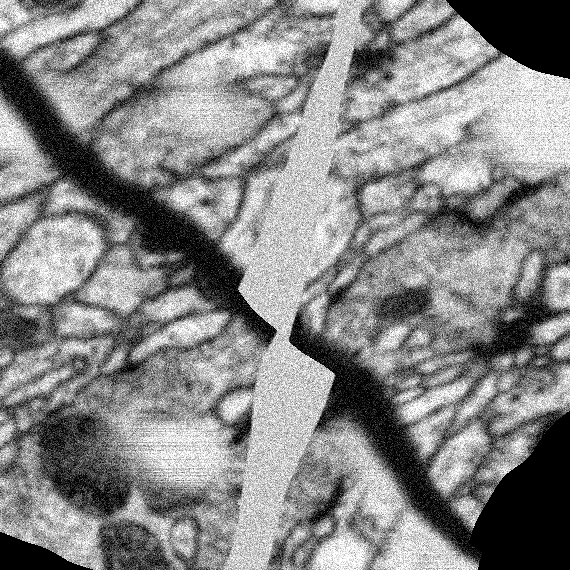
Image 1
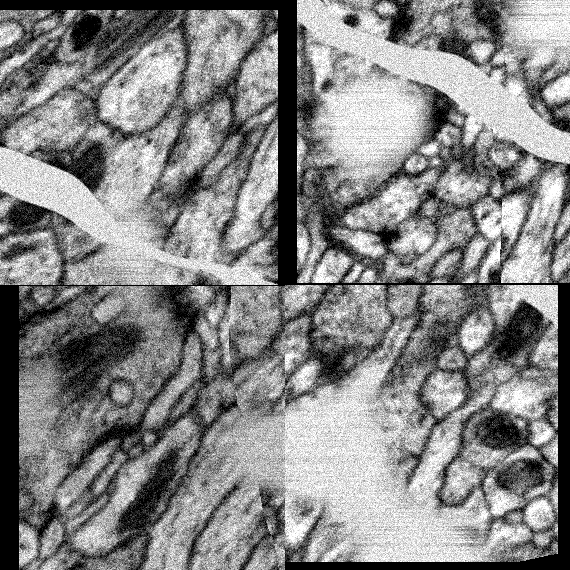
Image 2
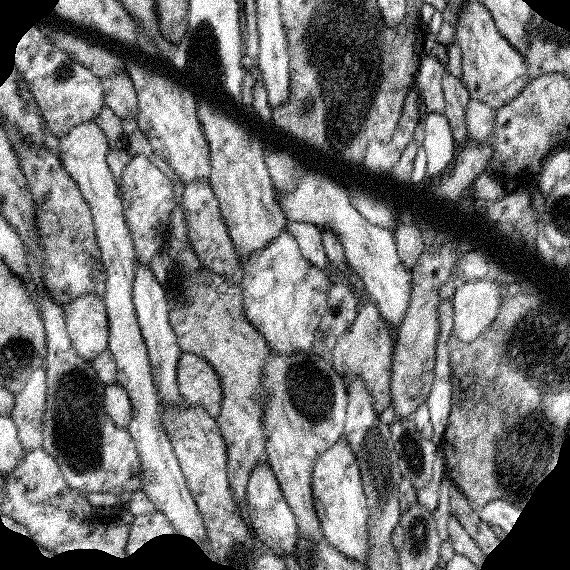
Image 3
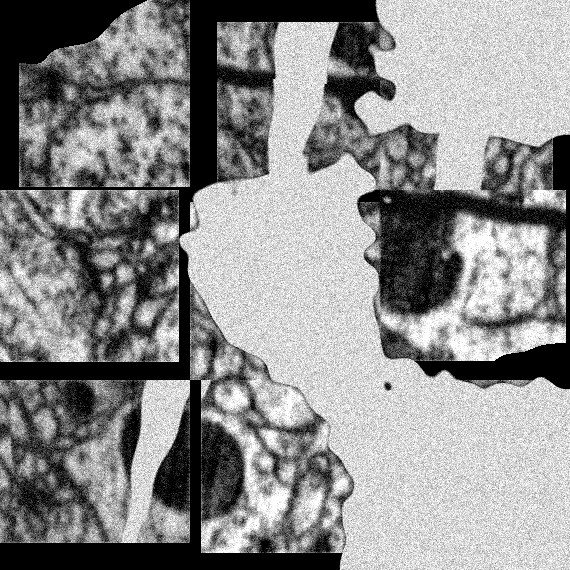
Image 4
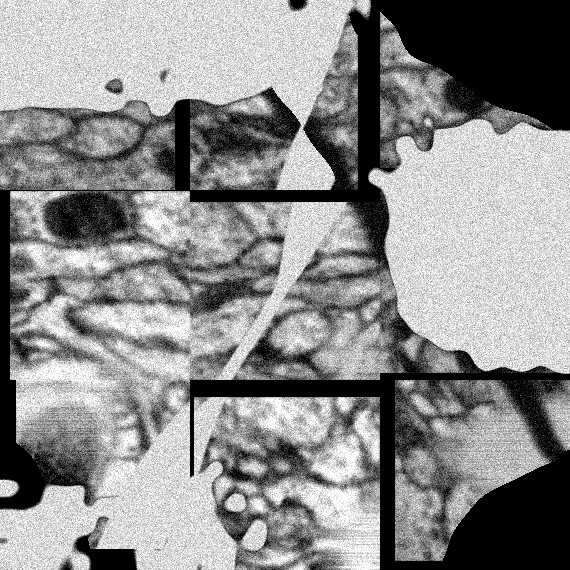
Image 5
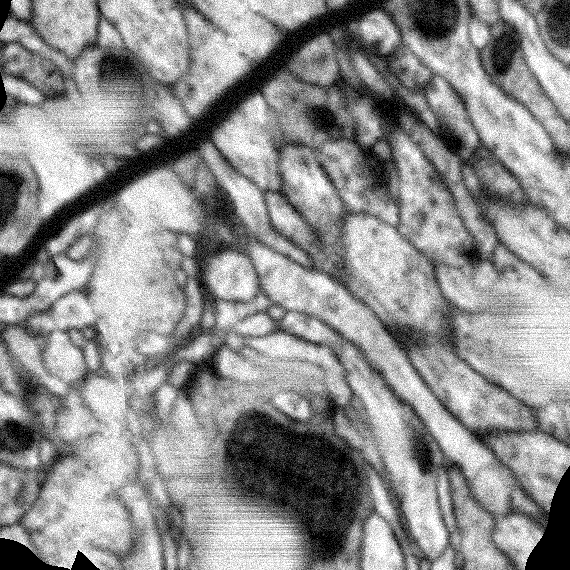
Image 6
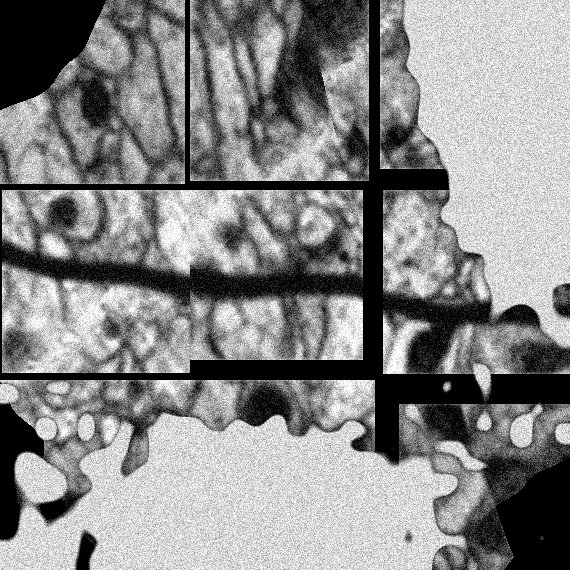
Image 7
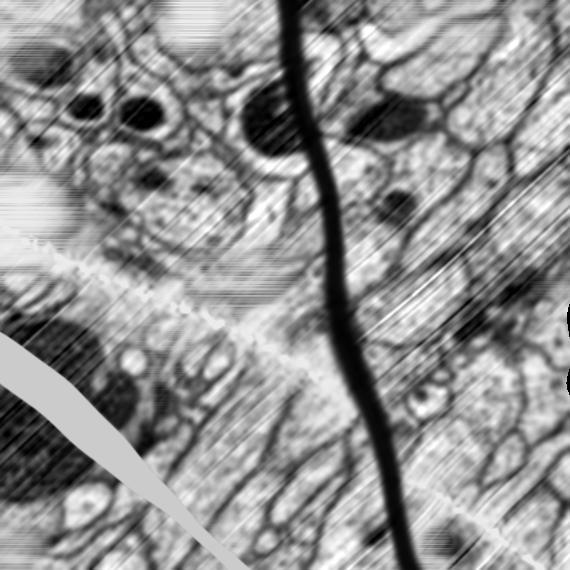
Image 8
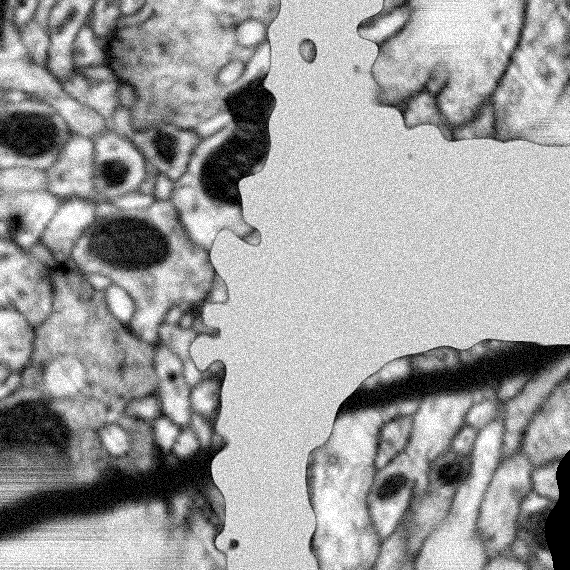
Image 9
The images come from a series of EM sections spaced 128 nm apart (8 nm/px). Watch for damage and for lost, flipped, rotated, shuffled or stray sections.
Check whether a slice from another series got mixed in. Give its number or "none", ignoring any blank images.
4

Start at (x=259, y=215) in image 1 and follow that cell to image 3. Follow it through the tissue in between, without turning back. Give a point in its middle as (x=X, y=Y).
(x=316, y=201)

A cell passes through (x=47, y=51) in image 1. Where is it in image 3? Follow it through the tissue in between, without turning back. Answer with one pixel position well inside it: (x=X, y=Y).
(x=84, y=320)

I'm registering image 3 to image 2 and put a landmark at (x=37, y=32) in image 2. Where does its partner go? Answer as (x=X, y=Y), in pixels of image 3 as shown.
(x=447, y=428)

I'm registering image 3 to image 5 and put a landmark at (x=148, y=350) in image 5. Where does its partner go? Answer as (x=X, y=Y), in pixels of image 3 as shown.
(x=427, y=309)

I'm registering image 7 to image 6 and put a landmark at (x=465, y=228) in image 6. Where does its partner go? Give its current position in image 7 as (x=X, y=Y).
(x=100, y=195)

